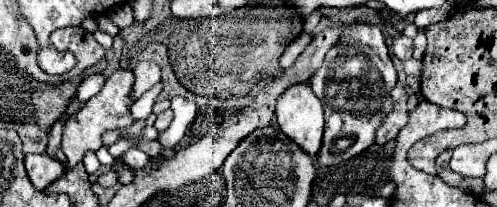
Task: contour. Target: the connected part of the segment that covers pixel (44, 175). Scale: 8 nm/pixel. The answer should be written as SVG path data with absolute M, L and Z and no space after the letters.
M27 153L25 155L25 169L27 169L27 175L29 175L31 183L39 191L47 189L65 171L63 163L59 163L57 159L49 157L49 155L37 155L37 153Z

